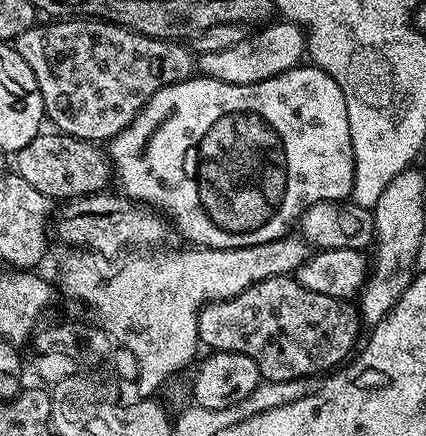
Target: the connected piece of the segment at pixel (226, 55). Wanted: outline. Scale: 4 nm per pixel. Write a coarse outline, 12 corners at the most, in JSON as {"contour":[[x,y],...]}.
{"contour":[[273,21],[223,52],[199,55],[199,73],[258,84],[301,65],[306,35]]}

